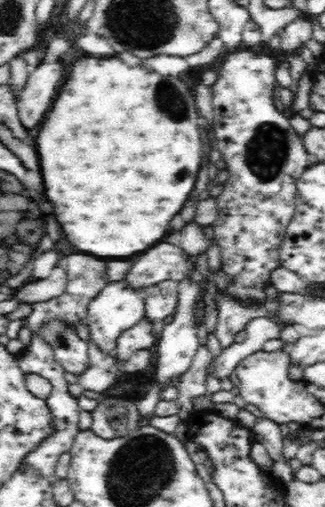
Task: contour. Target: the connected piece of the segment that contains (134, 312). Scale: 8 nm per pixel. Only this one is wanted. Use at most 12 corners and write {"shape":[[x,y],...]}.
{"shape":[[114,281],[88,305],[89,343],[116,358],[145,302]]}

